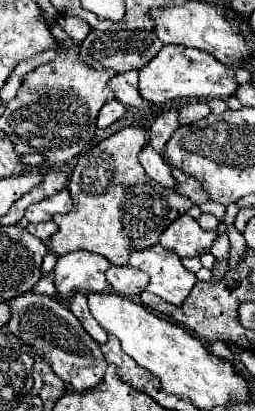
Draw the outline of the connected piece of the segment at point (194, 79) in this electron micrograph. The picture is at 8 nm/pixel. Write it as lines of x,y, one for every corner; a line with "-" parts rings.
163,46
161,52
139,70
139,92
151,104
165,104
175,98
229,98
237,90
233,70
199,48

